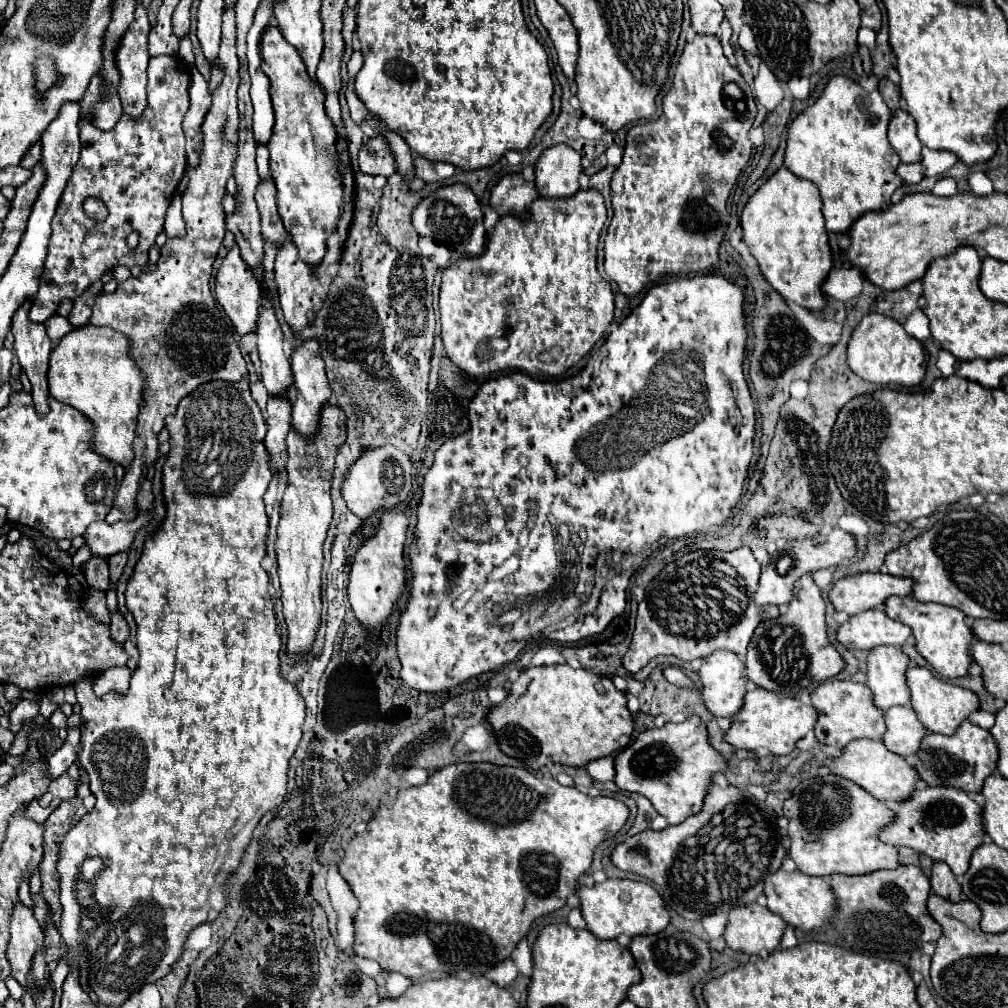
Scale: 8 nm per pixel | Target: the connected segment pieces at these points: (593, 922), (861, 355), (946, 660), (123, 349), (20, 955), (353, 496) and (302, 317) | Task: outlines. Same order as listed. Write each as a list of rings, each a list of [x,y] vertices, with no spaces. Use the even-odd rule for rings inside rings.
[[[605,880],[595,884],[593,888],[581,886],[577,890],[581,900],[581,912],[587,920],[589,932],[597,938],[617,938],[621,934],[627,936],[641,936],[641,934],[659,934],[669,924],[669,910],[665,908],[663,898],[659,892],[649,886],[647,882],[633,882],[633,880]]]
[[[867,314],[857,324],[847,346],[847,364],[863,380],[873,384],[917,386],[925,376],[925,348],[909,336],[899,322],[881,314]]]
[[[891,596],[885,602],[885,612],[899,620],[901,624],[907,624],[913,628],[913,636],[917,640],[917,650],[921,656],[927,658],[927,662],[945,678],[959,678],[969,672],[969,666],[973,664],[969,646],[975,640],[975,634],[971,634],[971,626],[967,624],[967,616],[959,612],[957,608],[943,606],[943,604],[923,604],[915,600],[913,596]]]
[[[101,326],[71,330],[59,340],[49,360],[49,392],[55,400],[73,406],[93,424],[93,452],[101,458],[129,468],[133,462],[133,440],[137,438],[137,412],[143,400],[143,376],[127,350],[127,338]]]
[[[19,902],[13,910],[7,960],[11,962],[11,976],[23,988],[29,988],[27,976],[33,964],[33,956],[37,956],[39,950],[43,950],[43,930],[35,920],[33,910]]]
[[[387,444],[375,450],[363,452],[359,460],[349,468],[347,478],[343,482],[343,498],[355,516],[367,520],[377,510],[393,510],[401,502],[405,502],[411,486],[413,486],[411,460],[401,450]]]
[[[337,232],[329,236],[329,240],[327,240],[327,256],[323,258],[321,266],[317,266],[317,268],[307,266],[299,258],[297,248],[293,246],[291,238],[287,238],[287,244],[279,248],[277,258],[275,258],[275,284],[277,284],[277,294],[279,294],[279,306],[283,310],[285,322],[289,324],[289,328],[293,332],[305,330],[311,324],[311,314],[319,312],[319,308],[323,306],[323,300],[327,298],[329,286],[333,282],[333,274],[327,268],[333,262],[337,262],[339,256],[341,256],[341,250],[339,250],[339,234]]]

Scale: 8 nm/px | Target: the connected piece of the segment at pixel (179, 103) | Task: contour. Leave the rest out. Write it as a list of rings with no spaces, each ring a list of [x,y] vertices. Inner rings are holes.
[[[173,56],[151,58],[147,73],[147,108],[141,118],[131,120],[123,114],[109,132],[95,128],[87,120],[79,122],[81,158],[73,168],[53,216],[49,254],[39,292],[31,302],[29,320],[45,322],[57,312],[61,300],[81,296],[103,276],[103,272],[113,270],[119,264],[127,268],[147,264],[147,250],[163,230],[167,208],[187,168],[181,122],[189,108],[191,82],[187,66]],[[87,196],[97,196],[107,204],[109,216],[105,222],[93,222],[85,216],[83,200]],[[133,230],[139,232],[137,248],[129,248],[127,244],[127,236]]]

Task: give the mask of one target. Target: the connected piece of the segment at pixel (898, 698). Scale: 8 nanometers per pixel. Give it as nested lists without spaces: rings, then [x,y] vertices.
[[[879,646],[869,652],[867,686],[875,696],[875,706],[887,710],[891,706],[911,704],[911,690],[905,678],[909,662],[909,656],[899,646]]]

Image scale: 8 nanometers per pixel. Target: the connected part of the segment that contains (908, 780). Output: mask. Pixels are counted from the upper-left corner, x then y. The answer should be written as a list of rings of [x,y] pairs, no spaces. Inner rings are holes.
[[[855,740],[855,742],[847,744],[841,758],[827,762],[827,766],[831,768],[833,774],[853,780],[855,784],[859,784],[867,792],[871,792],[875,798],[891,802],[893,806],[901,804],[903,800],[909,800],[911,792],[915,790],[915,784],[919,782],[919,774],[915,772],[915,768],[911,768],[911,764],[907,764],[907,760],[903,756],[891,752],[879,740]]]

